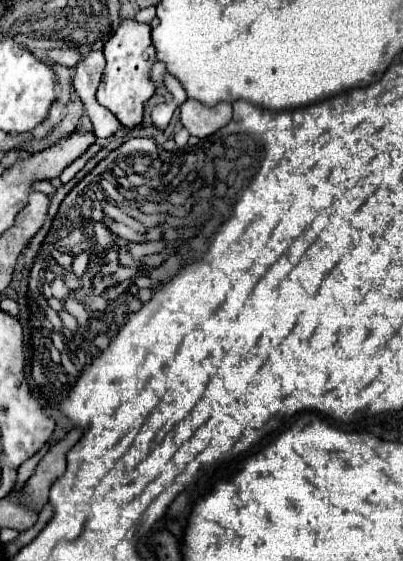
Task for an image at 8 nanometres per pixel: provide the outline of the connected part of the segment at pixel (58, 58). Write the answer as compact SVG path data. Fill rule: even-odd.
M52 49L46 55L52 63L66 65L66 67L76 67L84 59L84 55L78 49Z

